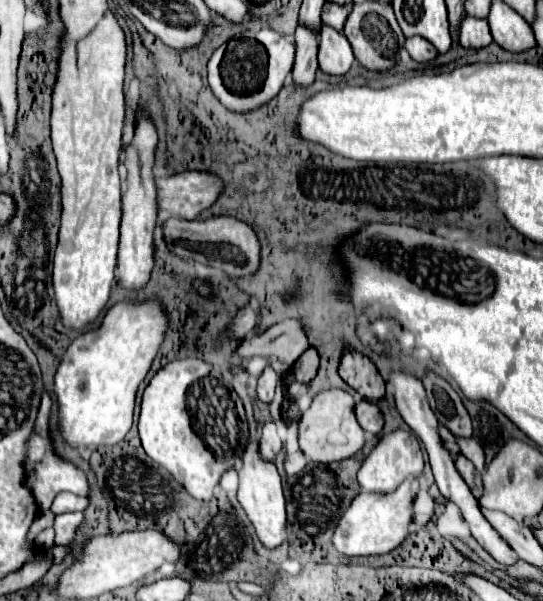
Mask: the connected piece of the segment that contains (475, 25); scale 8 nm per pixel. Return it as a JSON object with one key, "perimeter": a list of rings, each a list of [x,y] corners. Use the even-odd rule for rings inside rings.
{"perimeter":[[[464,16],[458,26],[458,42],[464,48],[484,48],[492,42],[490,28],[486,20],[474,18],[474,16]]]}

